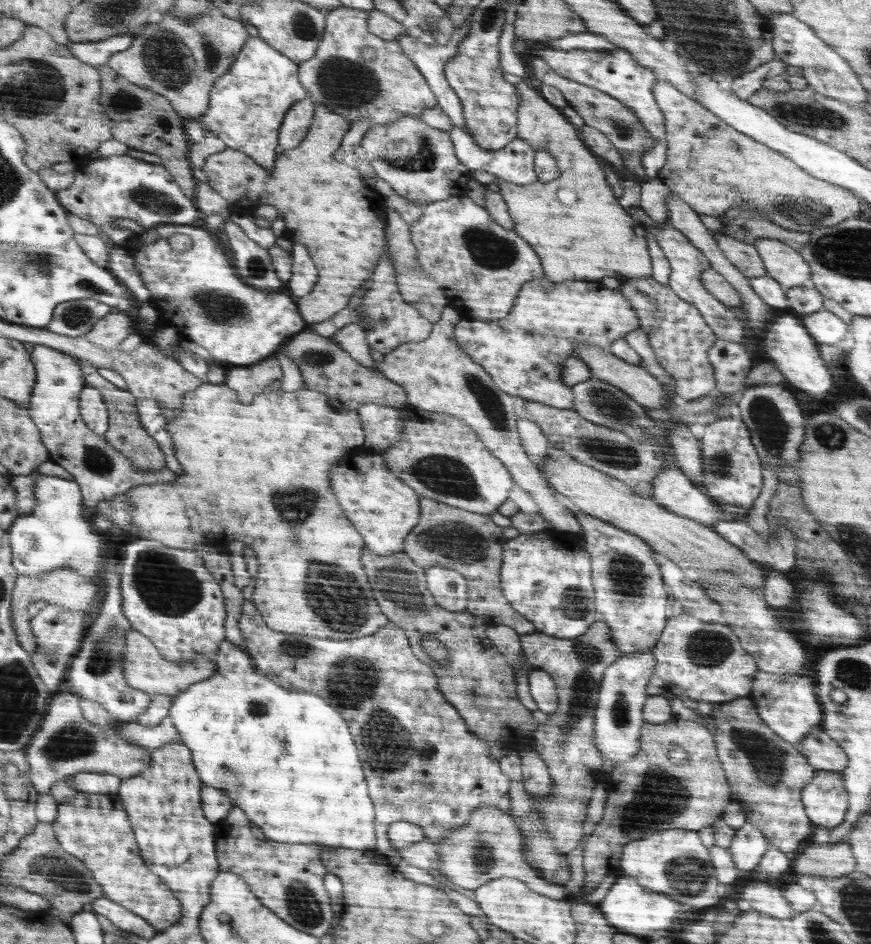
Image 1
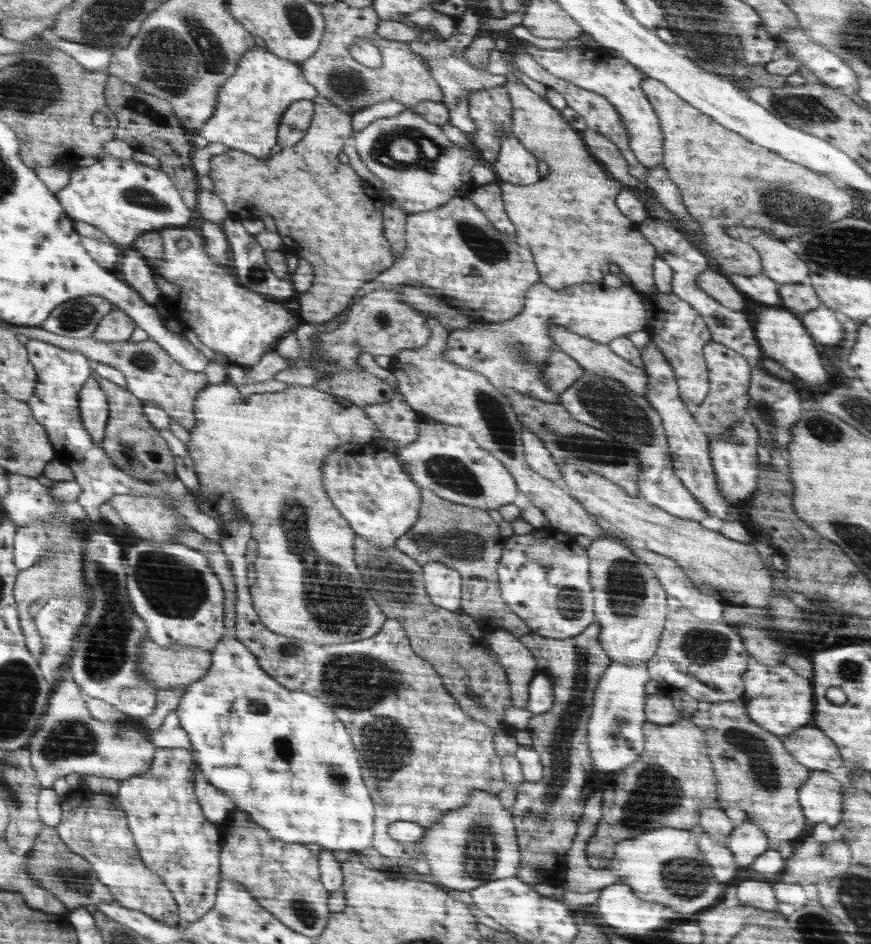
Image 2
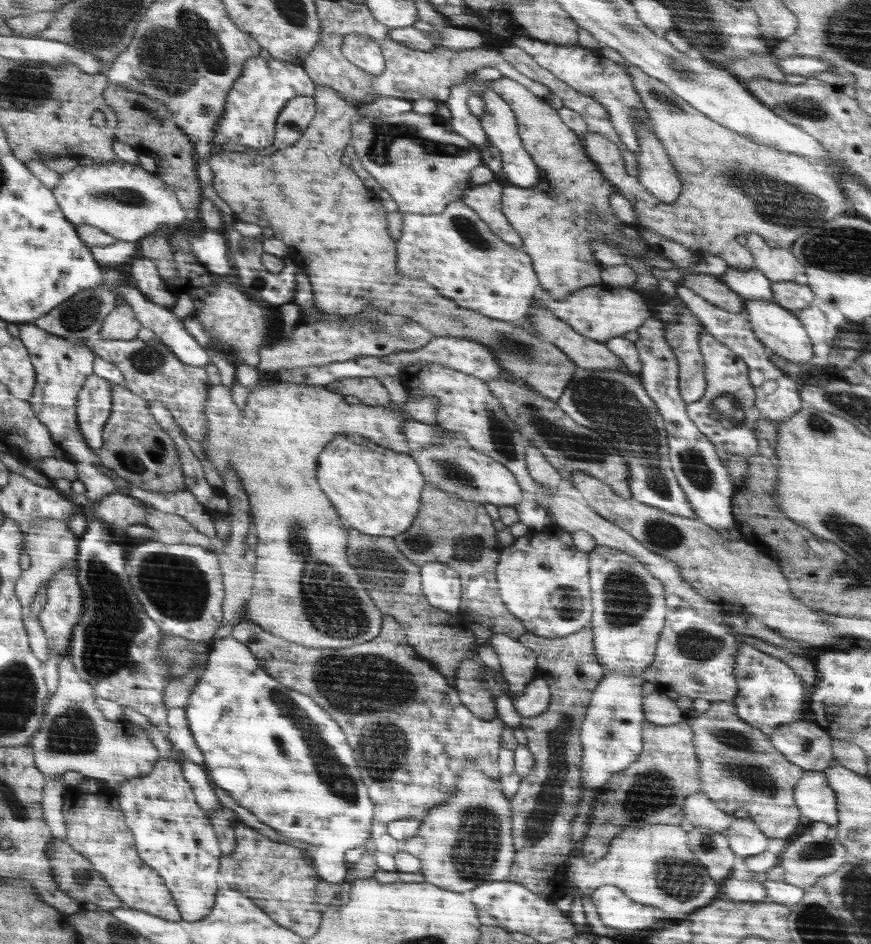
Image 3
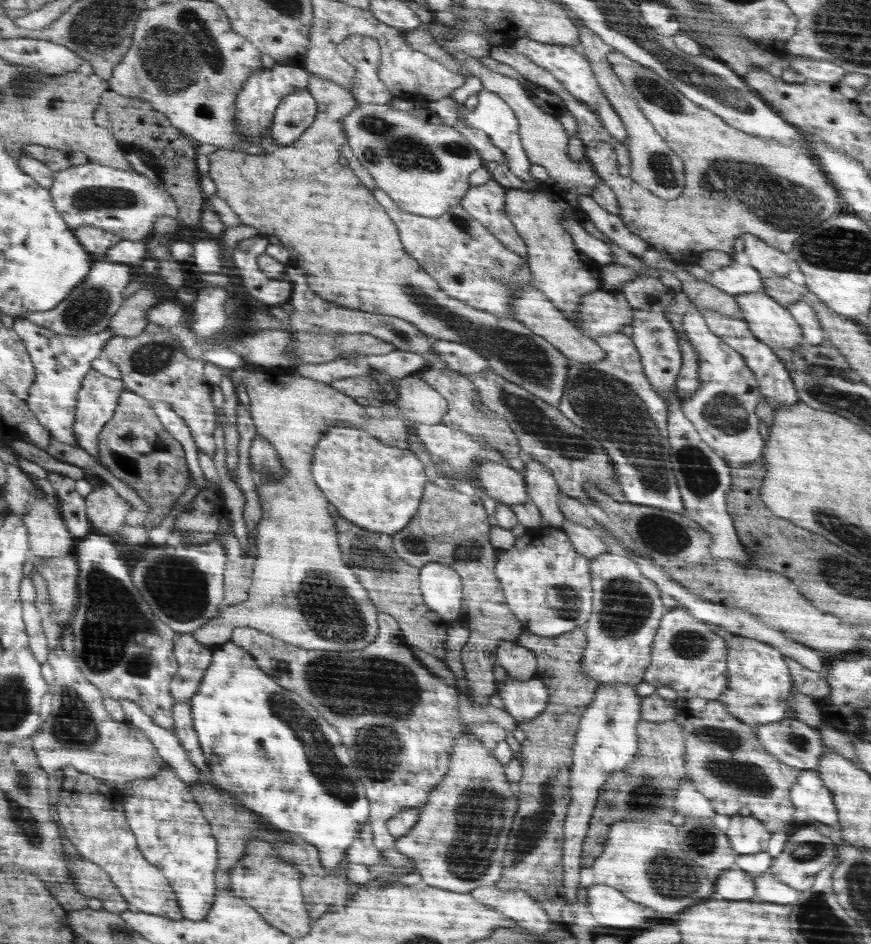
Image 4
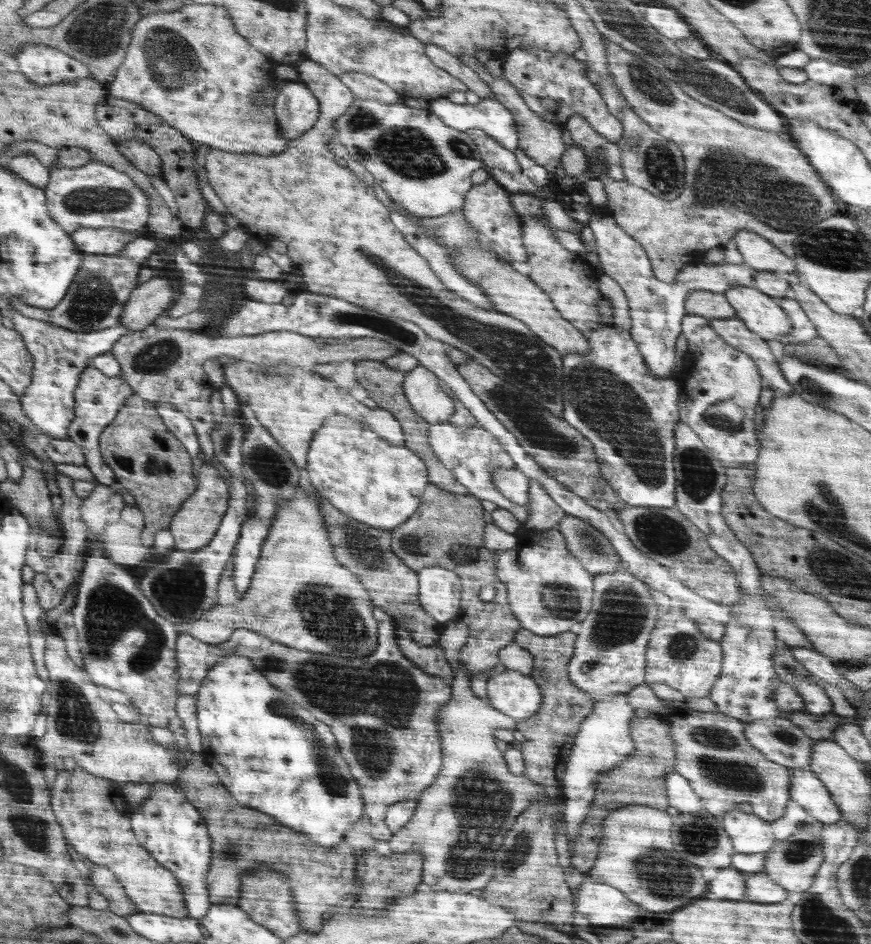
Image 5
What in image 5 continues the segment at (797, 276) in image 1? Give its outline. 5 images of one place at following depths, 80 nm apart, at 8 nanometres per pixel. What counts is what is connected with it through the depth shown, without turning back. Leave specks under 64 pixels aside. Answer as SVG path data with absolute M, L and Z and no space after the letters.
M739 230L732 239L736 242L745 264L755 270L766 270L783 275L796 270L796 261L776 248L764 236L749 230Z

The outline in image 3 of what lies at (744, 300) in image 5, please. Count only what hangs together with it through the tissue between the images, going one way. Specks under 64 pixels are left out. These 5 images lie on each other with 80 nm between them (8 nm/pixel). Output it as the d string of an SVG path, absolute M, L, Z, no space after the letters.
M748 298L746 301L745 317L751 322L753 331L758 340L768 348L772 355L777 354L792 364L807 368L811 362L816 347L809 339L808 332L795 312L782 308L773 300Z

